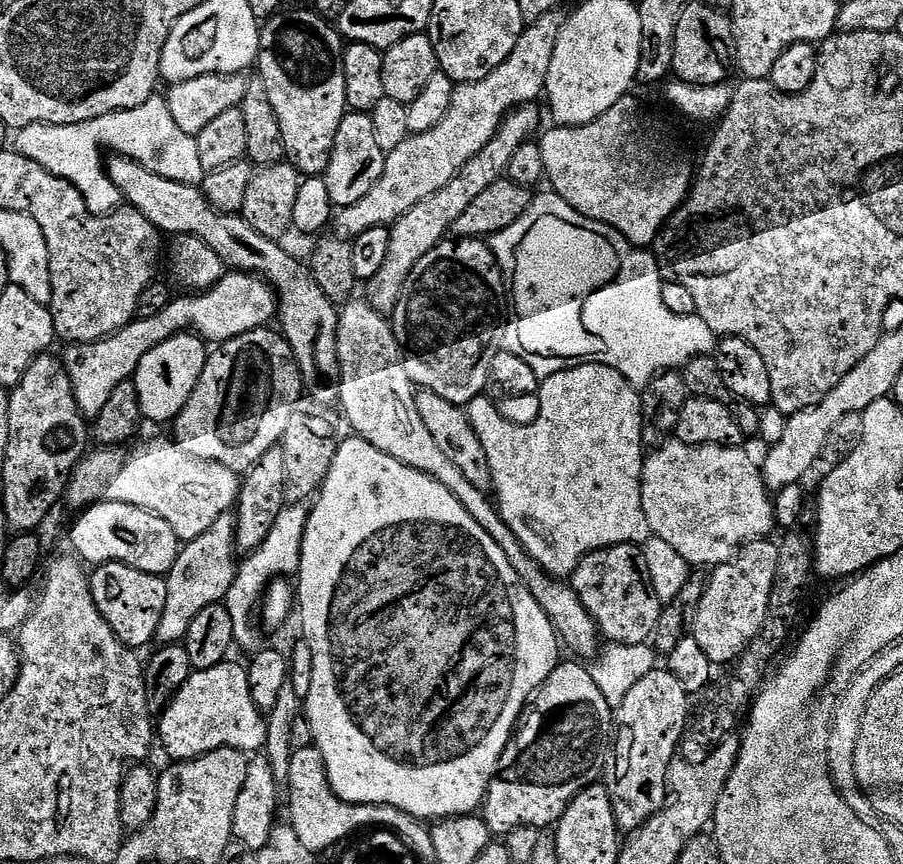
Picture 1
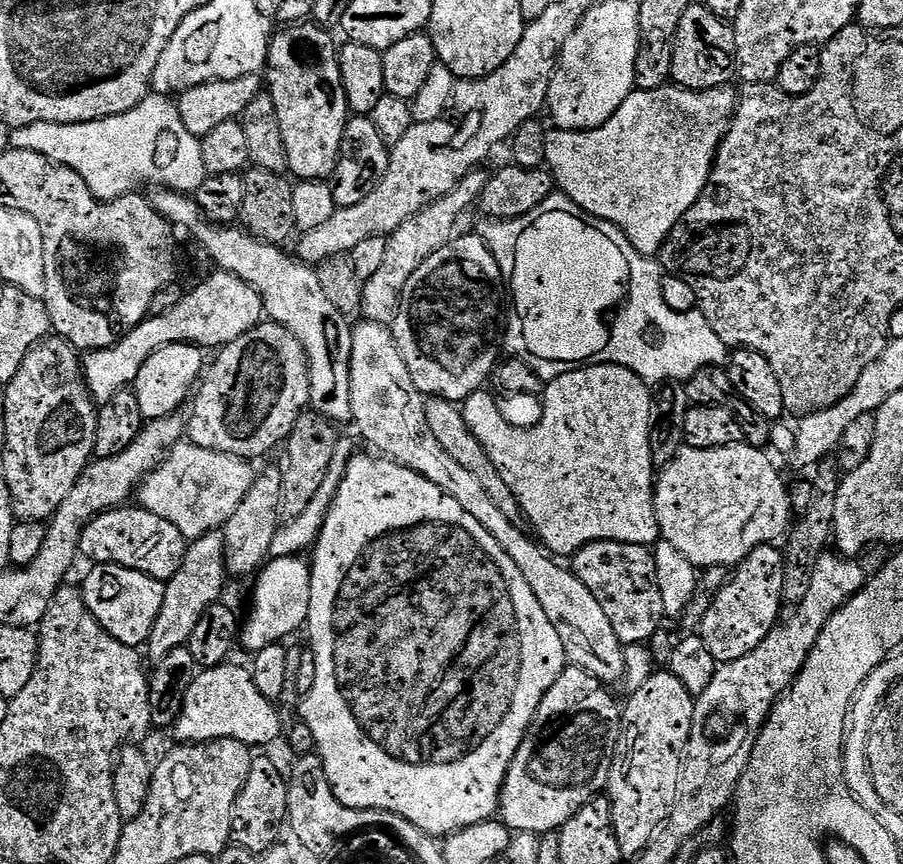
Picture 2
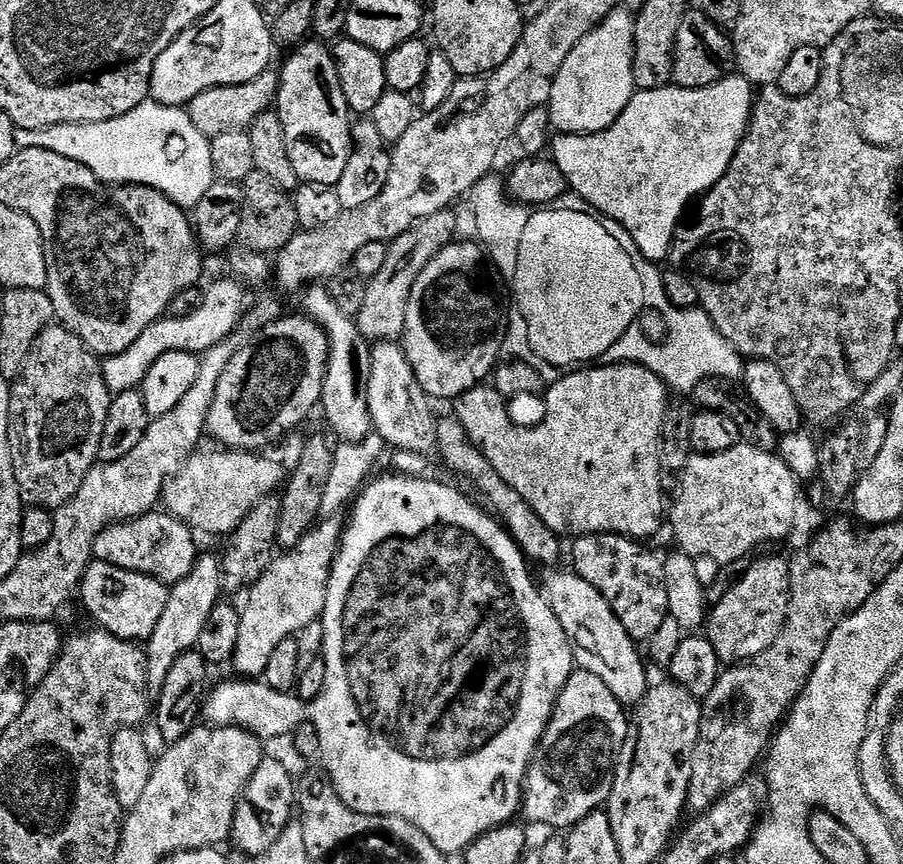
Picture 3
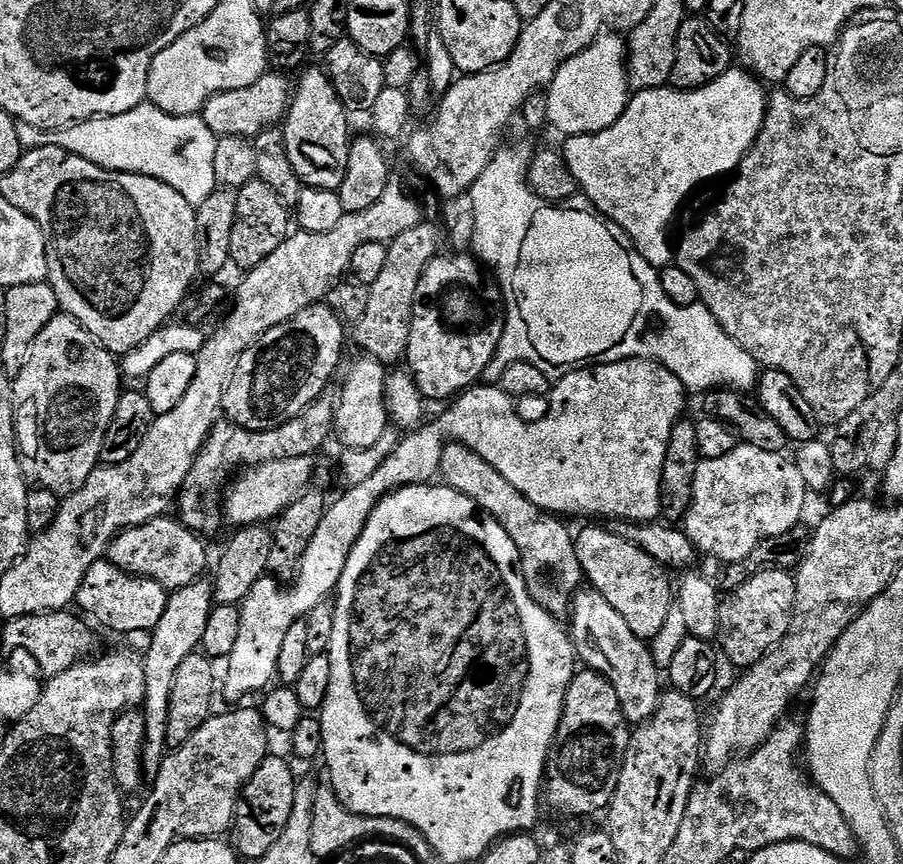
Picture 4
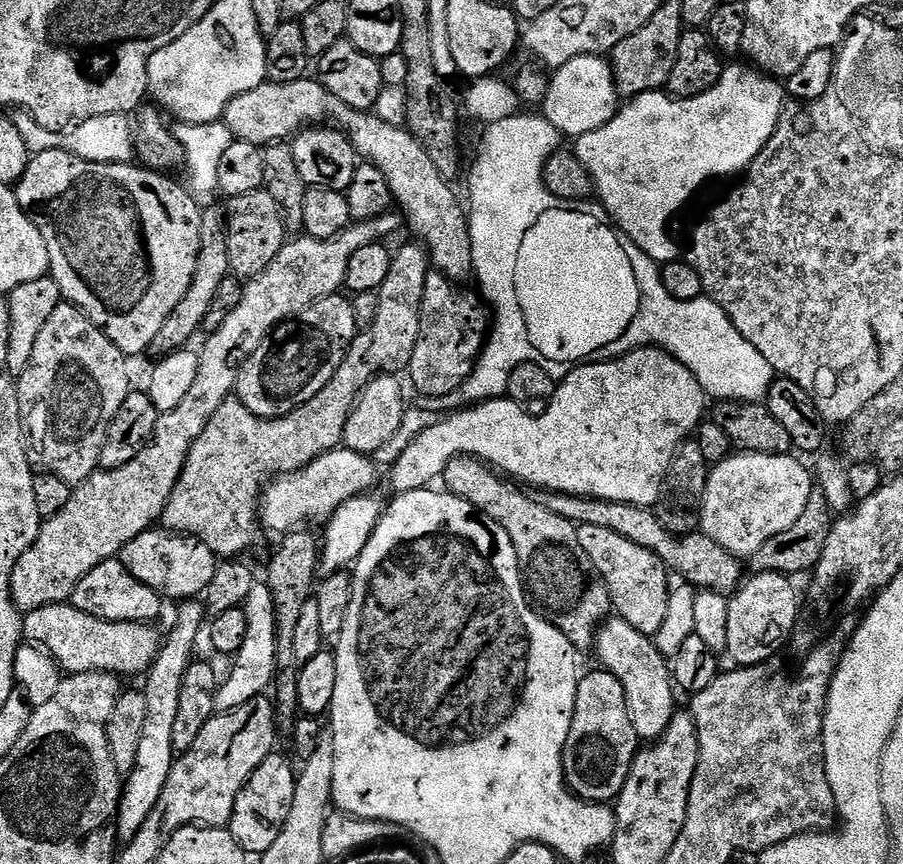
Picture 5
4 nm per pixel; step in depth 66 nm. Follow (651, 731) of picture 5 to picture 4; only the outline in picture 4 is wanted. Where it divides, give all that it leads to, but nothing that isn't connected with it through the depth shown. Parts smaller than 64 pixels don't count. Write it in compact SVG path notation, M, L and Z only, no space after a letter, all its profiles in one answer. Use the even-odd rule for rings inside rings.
M581 590L572 597L571 616L570 635L576 645L577 657L583 663L585 660L591 671L600 673L614 686L620 709L629 725L639 726L649 720L662 695L662 672L656 667L651 647L638 639L634 630L626 626L626 618L622 618L622 614L618 614L618 610L594 590Z

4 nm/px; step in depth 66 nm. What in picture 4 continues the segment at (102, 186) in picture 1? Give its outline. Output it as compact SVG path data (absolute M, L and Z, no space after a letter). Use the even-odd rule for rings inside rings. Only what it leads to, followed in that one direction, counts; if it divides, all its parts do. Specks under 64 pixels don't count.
M150 102L140 104L134 110L130 110L126 114L98 116L94 120L83 120L80 124L73 124L71 128L61 128L59 132L49 132L46 136L47 143L57 144L62 150L78 154L82 158L86 158L90 162L102 166L107 172L129 172L130 174L142 174L150 178L158 178L158 182L166 182L166 186L174 186L178 190L178 194L182 194L182 198L186 198L186 202L190 202L194 206L206 202L206 198L210 198L210 194L217 191L218 185L216 183L216 175L214 174L214 150L216 149L217 139L218 137L206 126L203 115L171 116L160 108L155 108Z

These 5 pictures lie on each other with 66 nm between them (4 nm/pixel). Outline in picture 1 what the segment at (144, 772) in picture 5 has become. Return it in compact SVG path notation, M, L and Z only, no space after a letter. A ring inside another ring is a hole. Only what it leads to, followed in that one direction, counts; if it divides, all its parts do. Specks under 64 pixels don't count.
M225 514L214 522L214 526L210 526L210 530L206 530L206 534L198 534L198 538L187 541L181 547L178 558L164 581L166 606L158 622L155 643L163 646L183 641L190 630L190 622L194 622L194 618L198 618L206 606L221 603L227 596L236 577L237 567L236 518L235 515Z

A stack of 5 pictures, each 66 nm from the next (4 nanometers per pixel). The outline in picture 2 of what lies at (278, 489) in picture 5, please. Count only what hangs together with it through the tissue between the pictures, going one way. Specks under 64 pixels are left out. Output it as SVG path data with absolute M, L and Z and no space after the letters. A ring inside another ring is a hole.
M191 442L175 444L140 485L139 507L158 514L158 518L166 518L170 526L178 526L185 541L191 542L207 532L223 529L230 514L238 510L242 498L246 498L250 490L254 479L252 466L241 456L206 450Z

